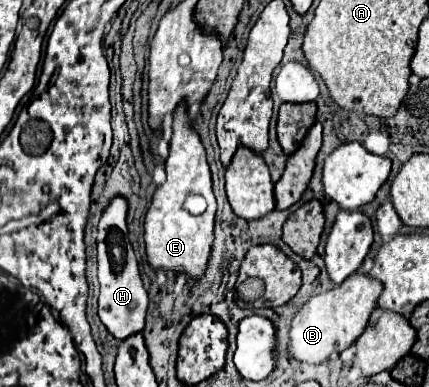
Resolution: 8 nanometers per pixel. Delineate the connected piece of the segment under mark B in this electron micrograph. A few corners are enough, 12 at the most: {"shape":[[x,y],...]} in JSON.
{"shape":[[353,273],[309,297],[287,347],[319,365],[367,327],[381,283]]}

